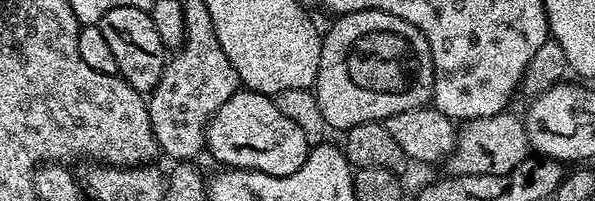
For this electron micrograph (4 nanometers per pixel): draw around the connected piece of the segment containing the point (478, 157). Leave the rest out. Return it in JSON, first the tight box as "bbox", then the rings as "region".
{"bbox":[446,110,530,176],"region":[[[505,110],[490,118],[465,120],[456,134],[456,147],[446,161],[447,170],[453,176],[474,174],[506,174],[524,160],[529,159],[530,147],[525,121],[518,115],[511,116]]]}

